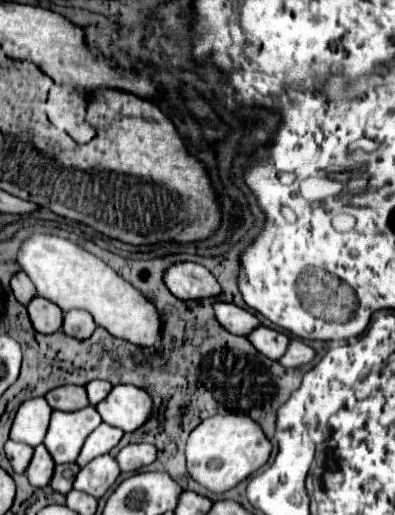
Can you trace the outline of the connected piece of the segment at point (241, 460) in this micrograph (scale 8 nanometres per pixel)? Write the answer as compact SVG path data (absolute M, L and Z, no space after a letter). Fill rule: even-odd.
M215 415L209 417L205 421L201 421L189 435L187 439L187 447L185 447L185 457L187 457L187 471L191 473L191 477L203 485L205 489L209 489L211 493L225 493L229 489L233 489L239 481L247 479L251 473L255 473L261 465L267 463L271 453L271 443L265 439L261 427L257 423L253 423L253 419L245 417L245 415Z

